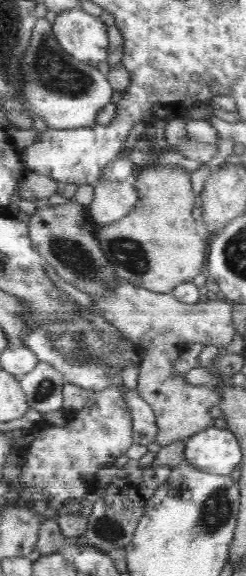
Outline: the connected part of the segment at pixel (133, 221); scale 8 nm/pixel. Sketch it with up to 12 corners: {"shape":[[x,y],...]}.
{"shape":[[153,162],[94,236],[117,277],[170,293],[203,271],[191,174]]}

